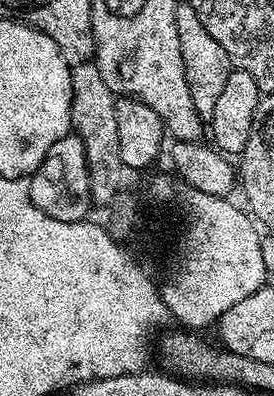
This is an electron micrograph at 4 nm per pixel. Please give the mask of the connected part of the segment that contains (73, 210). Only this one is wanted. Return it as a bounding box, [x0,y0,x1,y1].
[29,134,92,223]

